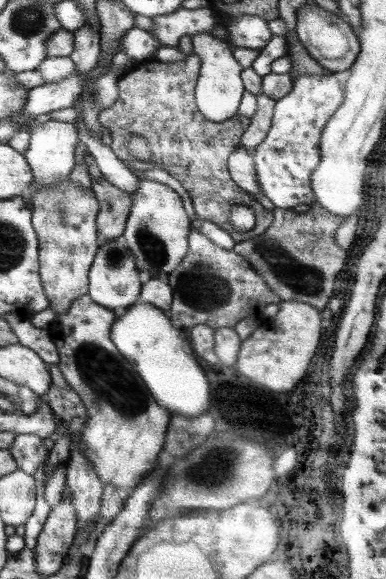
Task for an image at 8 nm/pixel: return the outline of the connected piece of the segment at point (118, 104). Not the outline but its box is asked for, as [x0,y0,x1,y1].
[98,53,274,243]

